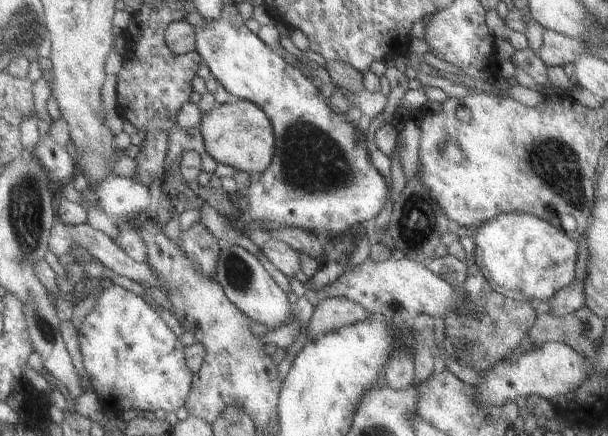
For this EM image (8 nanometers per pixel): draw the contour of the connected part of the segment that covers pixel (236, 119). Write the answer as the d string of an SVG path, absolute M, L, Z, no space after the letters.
M241 99L220 104L205 114L201 128L207 152L217 163L232 166L255 177L265 173L272 165L276 142L273 122L258 104Z

